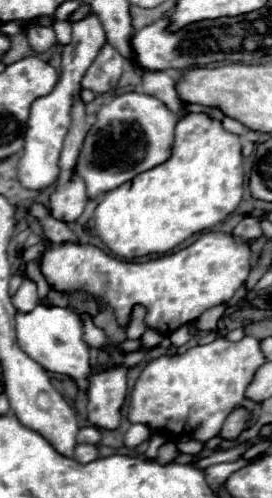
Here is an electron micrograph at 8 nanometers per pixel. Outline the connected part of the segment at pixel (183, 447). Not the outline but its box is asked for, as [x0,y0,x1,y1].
[177,438,202,455]

